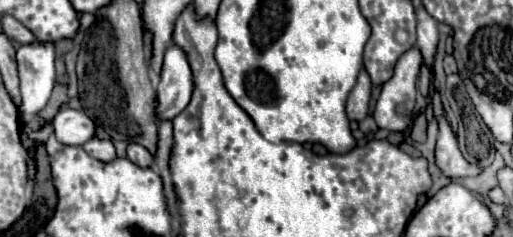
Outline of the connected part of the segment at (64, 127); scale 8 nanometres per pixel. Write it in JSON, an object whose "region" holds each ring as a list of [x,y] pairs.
{"region":[[[64,109],[54,117],[54,131],[64,145],[84,145],[96,137],[96,123],[78,109]]]}

